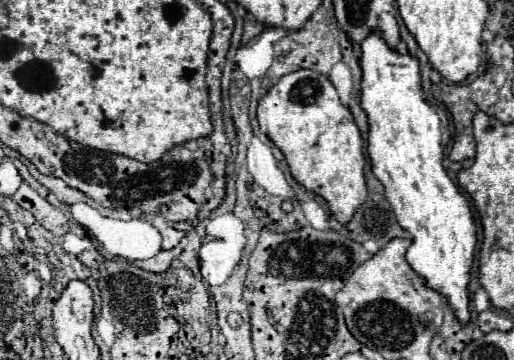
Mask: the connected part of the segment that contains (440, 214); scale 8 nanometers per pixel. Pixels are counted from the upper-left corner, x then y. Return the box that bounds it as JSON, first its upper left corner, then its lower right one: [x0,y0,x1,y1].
[360,28,476,322]

